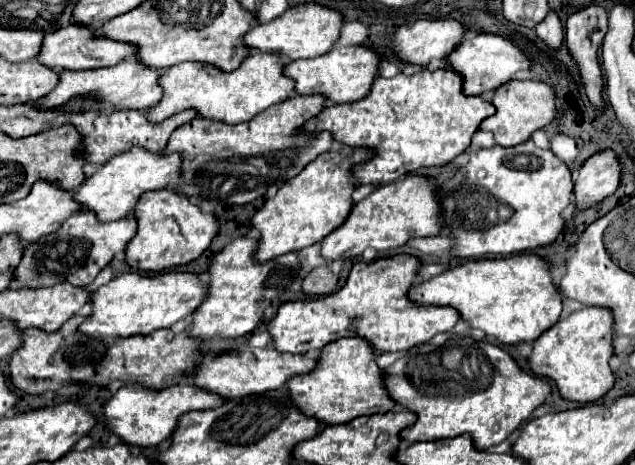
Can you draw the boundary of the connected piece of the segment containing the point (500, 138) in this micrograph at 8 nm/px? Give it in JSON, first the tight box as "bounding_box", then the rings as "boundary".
{"bounding_box":[479,81,555,147],"boundary":[[[509,81],[497,87],[493,99],[495,115],[485,119],[479,129],[491,131],[495,143],[501,147],[513,147],[531,137],[533,131],[545,127],[555,117],[555,91],[541,81]]]}

